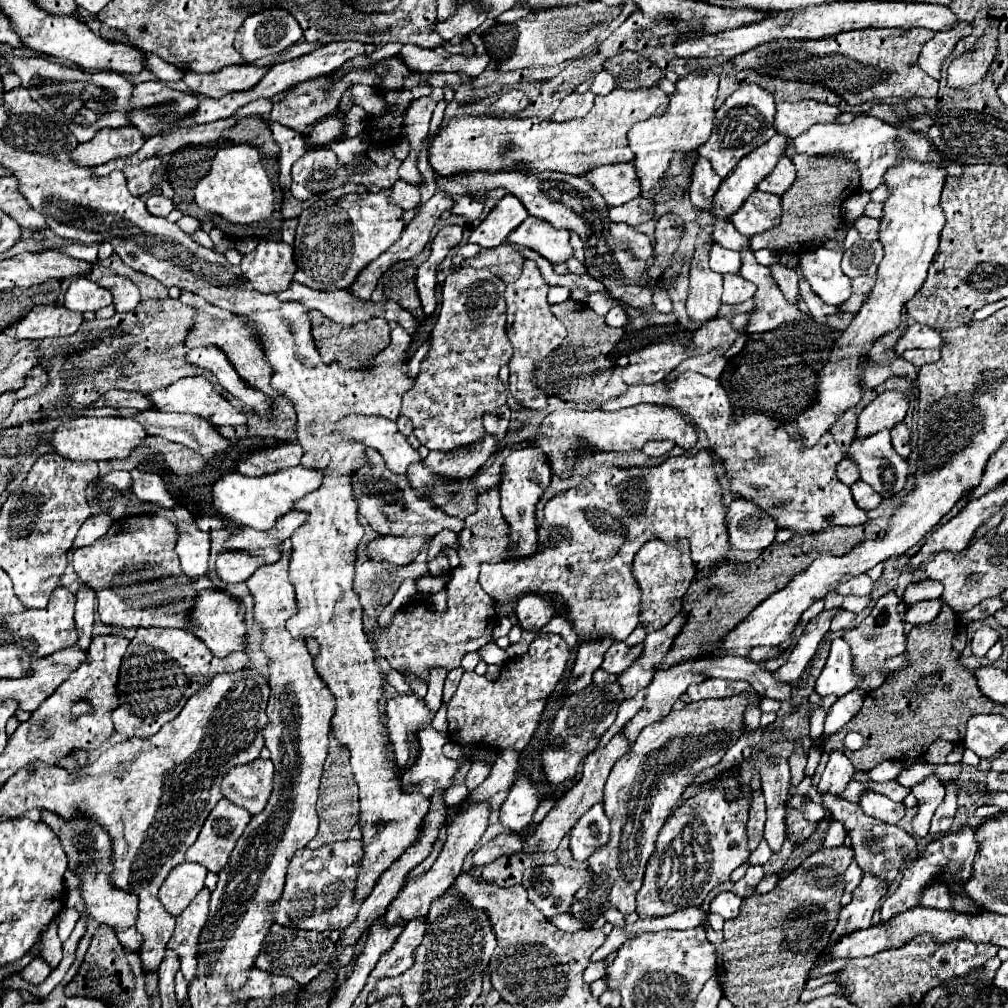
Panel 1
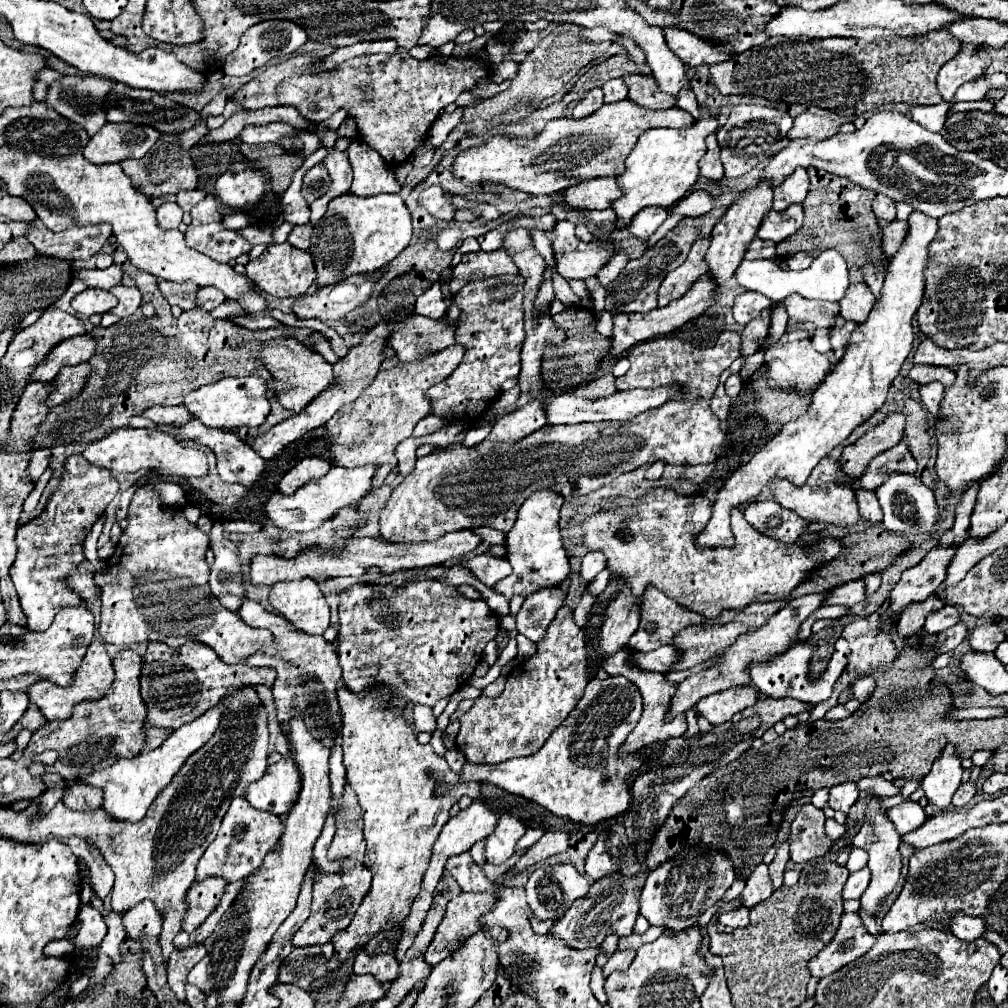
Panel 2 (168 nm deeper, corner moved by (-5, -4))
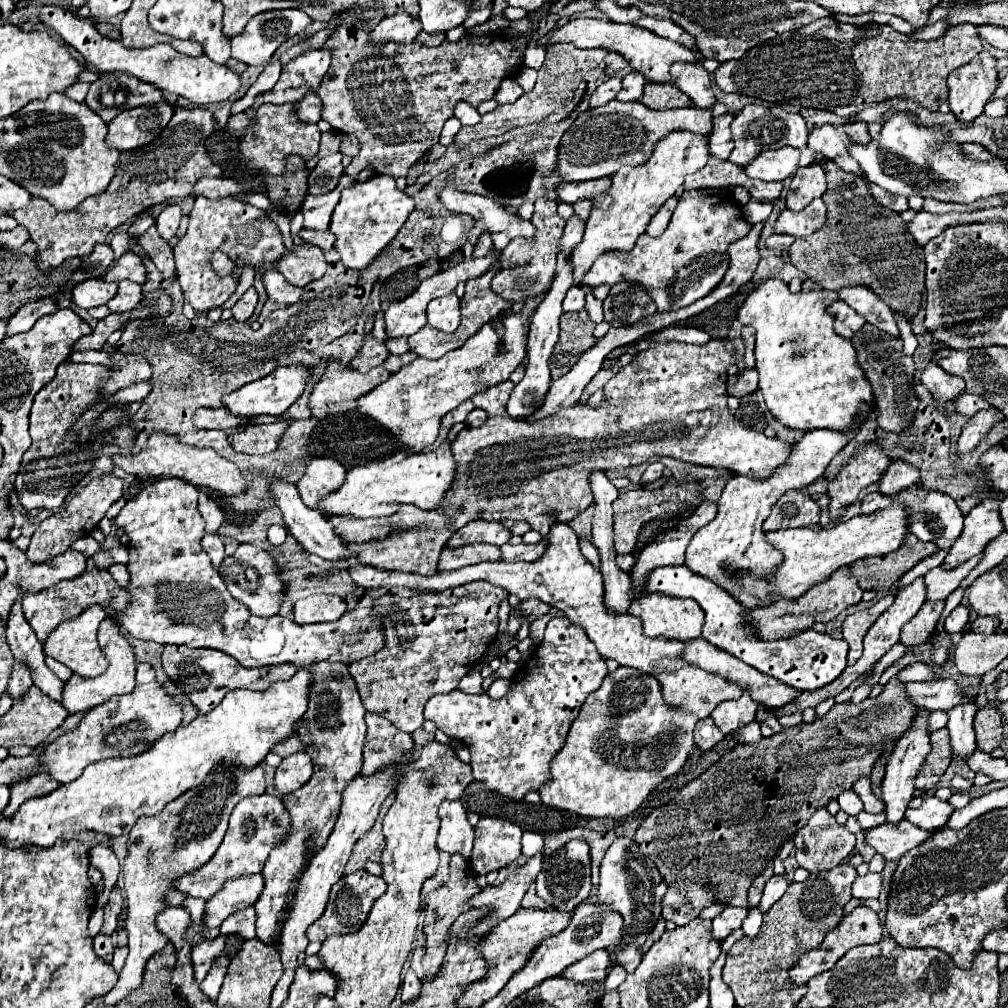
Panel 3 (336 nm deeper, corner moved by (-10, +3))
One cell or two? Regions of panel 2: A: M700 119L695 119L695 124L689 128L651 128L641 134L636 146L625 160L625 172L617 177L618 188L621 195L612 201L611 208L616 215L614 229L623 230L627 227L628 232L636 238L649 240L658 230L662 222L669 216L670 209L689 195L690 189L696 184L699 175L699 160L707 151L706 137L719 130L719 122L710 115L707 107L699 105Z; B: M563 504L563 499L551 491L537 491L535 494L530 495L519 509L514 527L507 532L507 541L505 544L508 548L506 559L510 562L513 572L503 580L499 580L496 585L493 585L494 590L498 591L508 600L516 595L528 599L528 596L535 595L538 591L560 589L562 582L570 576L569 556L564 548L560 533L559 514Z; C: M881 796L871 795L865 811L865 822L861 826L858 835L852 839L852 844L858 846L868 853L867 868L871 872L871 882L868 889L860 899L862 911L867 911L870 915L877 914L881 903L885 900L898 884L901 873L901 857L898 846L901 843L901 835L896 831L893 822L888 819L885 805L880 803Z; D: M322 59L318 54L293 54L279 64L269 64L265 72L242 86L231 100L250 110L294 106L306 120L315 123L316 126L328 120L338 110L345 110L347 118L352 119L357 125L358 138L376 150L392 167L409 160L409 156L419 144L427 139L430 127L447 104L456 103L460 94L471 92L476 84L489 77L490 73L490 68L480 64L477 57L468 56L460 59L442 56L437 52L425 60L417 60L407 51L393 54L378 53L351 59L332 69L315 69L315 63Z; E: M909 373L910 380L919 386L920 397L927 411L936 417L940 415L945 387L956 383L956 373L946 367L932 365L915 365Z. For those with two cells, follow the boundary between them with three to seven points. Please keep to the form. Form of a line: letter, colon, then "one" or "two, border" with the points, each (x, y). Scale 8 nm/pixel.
A: two, border (669, 210), (665, 206), (647, 205), (631, 220), (627, 227)
B: one
C: one
D: one
E: two, border (919, 386), (928, 382), (940, 382), (945, 386)

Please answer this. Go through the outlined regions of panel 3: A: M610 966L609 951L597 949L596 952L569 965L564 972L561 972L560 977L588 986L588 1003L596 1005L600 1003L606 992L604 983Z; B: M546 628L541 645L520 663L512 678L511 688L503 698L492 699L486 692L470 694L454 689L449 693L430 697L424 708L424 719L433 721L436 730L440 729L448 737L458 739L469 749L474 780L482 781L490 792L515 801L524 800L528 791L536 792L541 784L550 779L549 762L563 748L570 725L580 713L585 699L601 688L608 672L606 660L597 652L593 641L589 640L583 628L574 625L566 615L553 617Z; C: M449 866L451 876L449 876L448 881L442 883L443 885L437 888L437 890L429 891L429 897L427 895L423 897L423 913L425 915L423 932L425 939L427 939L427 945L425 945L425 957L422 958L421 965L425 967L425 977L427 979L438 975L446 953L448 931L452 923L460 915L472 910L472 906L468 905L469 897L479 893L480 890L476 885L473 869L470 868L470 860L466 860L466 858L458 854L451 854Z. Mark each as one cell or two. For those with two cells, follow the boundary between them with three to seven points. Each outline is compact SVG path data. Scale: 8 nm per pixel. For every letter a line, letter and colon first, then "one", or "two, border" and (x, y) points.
A: one
B: one
C: one

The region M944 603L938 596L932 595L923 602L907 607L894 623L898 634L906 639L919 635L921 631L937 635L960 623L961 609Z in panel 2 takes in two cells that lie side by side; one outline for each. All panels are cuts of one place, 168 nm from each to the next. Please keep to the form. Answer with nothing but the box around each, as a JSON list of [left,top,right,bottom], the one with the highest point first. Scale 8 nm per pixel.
[[894,595,945,639],[923,605,961,634]]

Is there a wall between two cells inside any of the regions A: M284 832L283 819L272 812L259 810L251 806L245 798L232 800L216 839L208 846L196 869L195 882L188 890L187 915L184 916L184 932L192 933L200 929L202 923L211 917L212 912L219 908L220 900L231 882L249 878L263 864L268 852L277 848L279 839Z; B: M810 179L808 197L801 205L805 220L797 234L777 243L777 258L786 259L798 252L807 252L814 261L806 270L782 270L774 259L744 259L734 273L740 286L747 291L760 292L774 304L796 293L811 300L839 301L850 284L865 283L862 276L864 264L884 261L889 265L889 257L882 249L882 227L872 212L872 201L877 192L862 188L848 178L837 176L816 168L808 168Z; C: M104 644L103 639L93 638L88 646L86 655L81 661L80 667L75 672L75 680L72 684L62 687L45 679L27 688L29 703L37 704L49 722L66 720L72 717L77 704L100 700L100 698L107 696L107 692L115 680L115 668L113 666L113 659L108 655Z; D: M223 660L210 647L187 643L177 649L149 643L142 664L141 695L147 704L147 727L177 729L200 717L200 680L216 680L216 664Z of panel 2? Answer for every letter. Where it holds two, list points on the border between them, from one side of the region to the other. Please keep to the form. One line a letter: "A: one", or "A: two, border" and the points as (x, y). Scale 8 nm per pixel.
A: two, border (195, 881), (203, 880), (210, 876), (218, 876), (223, 877), (229, 882)
B: two, border (813, 257), (825, 249), (835, 249), (846, 262), (850, 283)
C: one
D: one

